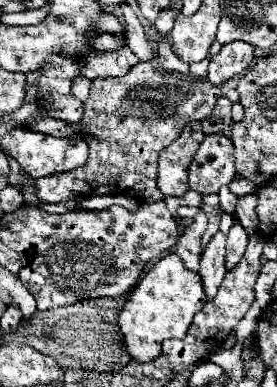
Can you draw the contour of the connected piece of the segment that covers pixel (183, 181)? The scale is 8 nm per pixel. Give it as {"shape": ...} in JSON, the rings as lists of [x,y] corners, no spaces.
{"shape":[[[192,121],[186,125],[184,133],[180,133],[180,137],[160,153],[156,185],[164,197],[182,197],[188,193],[188,167],[202,139],[202,125]]]}

